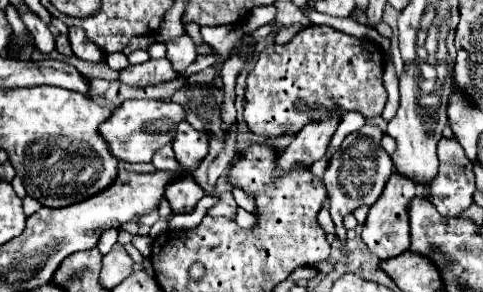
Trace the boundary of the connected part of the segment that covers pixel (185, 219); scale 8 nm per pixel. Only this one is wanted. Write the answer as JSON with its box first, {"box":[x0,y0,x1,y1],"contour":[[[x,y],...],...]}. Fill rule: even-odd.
{"box":[169,196,219,231],"contour":[[[203,196],[194,211],[173,217],[169,223],[170,230],[180,231],[199,225],[208,210],[219,201],[219,196]]]}

